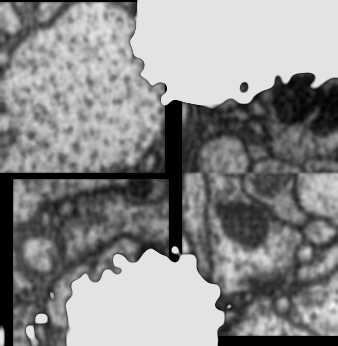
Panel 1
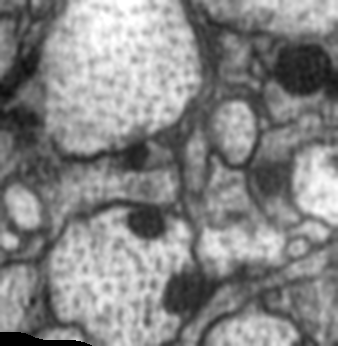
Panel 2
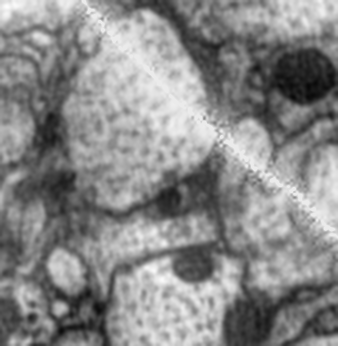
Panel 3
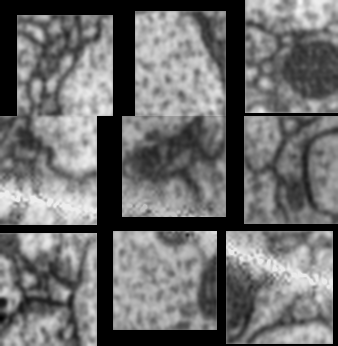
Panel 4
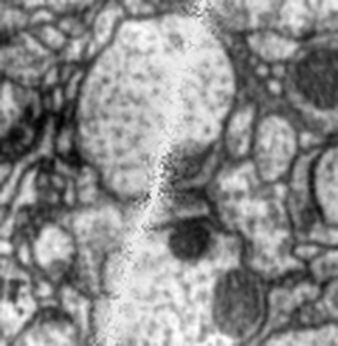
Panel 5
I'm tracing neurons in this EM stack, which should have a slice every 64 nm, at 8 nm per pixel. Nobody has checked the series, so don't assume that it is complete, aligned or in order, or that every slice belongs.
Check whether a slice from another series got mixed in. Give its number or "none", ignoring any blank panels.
none

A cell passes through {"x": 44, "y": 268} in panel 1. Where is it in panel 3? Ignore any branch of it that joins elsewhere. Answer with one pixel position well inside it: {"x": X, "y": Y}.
{"x": 67, "y": 273}

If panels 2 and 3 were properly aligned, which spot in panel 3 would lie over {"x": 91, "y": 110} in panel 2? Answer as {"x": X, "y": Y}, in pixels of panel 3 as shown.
{"x": 117, "y": 164}

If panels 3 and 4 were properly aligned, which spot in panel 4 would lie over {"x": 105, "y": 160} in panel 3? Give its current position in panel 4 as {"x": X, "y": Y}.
{"x": 64, "y": 123}

